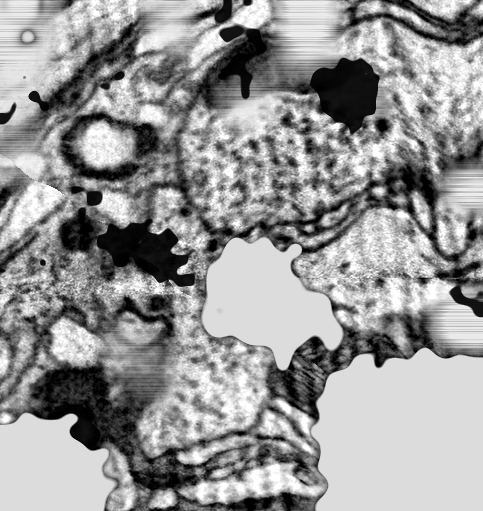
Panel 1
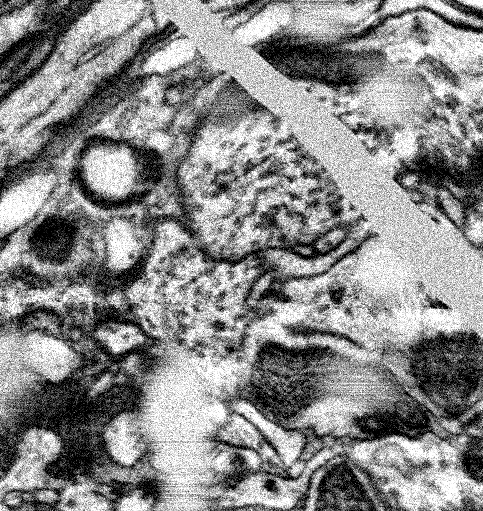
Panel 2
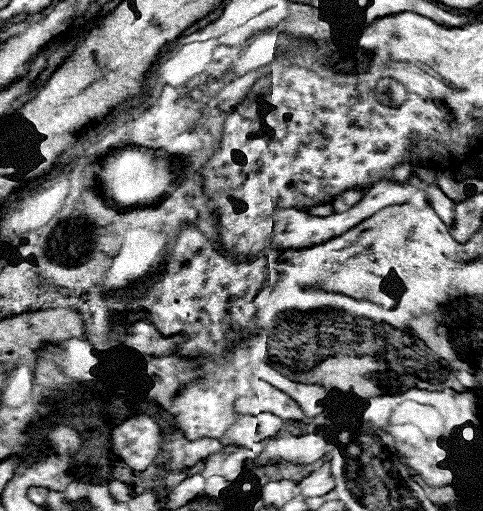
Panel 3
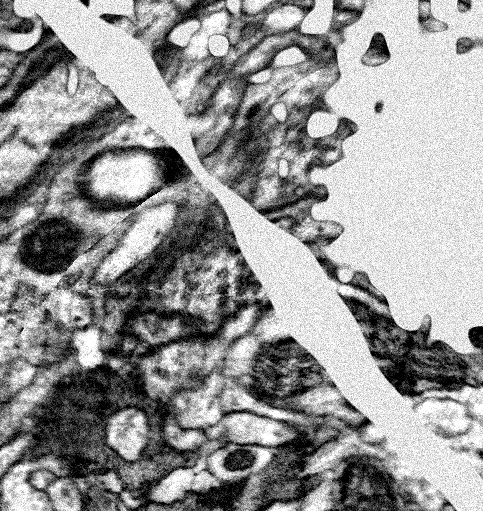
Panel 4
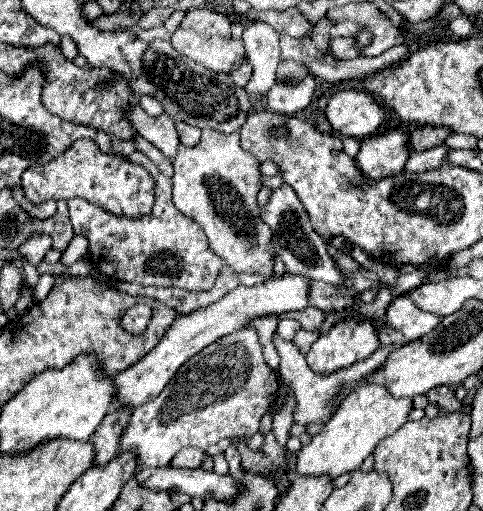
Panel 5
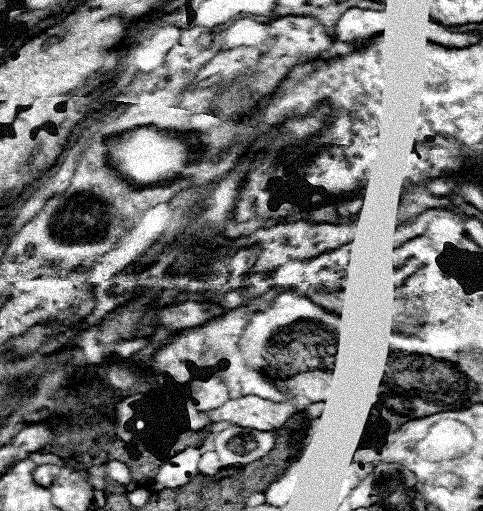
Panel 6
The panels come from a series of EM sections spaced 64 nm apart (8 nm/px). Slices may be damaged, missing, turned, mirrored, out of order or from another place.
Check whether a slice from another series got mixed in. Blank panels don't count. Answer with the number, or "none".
5

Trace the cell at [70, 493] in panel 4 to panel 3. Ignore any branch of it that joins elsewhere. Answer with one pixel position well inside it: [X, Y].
[59, 506]

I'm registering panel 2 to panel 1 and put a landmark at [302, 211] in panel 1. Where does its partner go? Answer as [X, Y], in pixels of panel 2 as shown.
[299, 237]

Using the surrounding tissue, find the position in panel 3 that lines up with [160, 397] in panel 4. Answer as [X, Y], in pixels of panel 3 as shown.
[169, 404]

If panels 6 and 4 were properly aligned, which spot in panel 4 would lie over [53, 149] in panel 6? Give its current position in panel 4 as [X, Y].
[32, 179]

